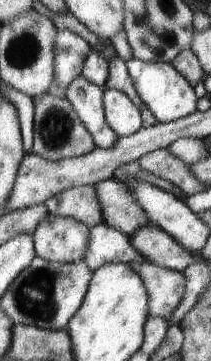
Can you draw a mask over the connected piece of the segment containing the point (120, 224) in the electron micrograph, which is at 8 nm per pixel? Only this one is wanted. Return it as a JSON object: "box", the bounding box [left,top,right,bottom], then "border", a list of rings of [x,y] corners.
{"box":[94,178,152,236],"border":[[[113,178],[101,180],[94,184],[94,190],[105,225],[128,236],[136,229],[152,225],[120,181]]]}

